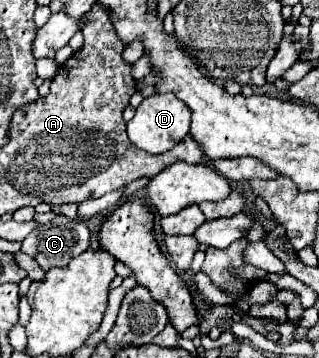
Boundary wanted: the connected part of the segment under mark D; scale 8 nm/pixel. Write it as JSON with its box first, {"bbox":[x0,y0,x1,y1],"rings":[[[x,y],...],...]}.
{"bbox":[127,94,191,154],"rings":[[[153,94],[141,102],[133,120],[127,122],[127,134],[137,148],[149,154],[163,154],[187,136],[189,124],[191,124],[191,110],[187,110],[187,106],[179,98],[175,98],[175,94]]]}

